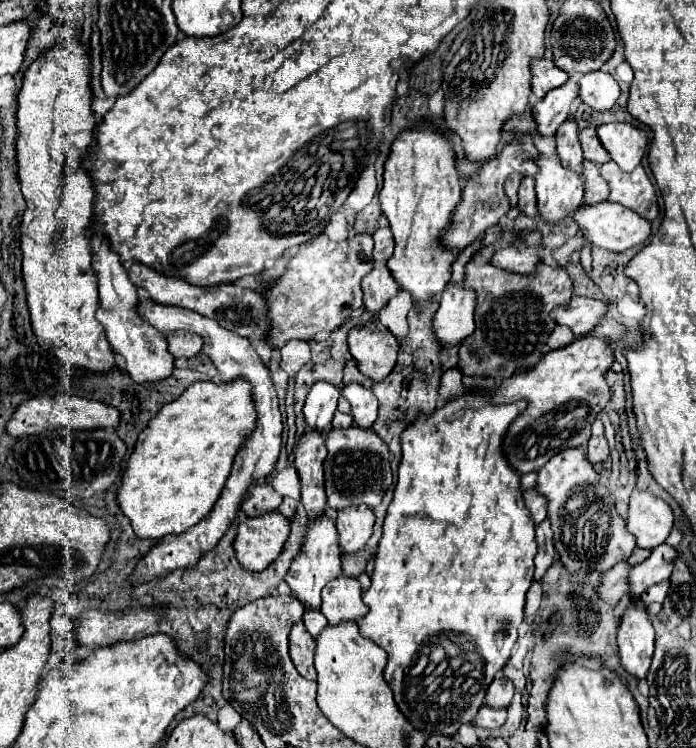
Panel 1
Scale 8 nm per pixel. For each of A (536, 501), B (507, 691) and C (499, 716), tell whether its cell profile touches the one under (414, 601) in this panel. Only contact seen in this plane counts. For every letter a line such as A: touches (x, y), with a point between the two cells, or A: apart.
A: touches (527, 510)
B: touches (487, 689)
C: touches (478, 712)

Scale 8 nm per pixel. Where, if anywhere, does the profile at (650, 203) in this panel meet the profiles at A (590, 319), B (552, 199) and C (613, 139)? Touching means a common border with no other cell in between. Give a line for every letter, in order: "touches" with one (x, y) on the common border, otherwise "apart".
A: apart
B: apart
C: touches (622, 169)

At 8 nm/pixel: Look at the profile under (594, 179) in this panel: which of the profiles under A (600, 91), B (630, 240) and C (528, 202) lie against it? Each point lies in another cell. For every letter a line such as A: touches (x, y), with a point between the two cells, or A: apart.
A: apart
B: touches (595, 203)
C: apart

